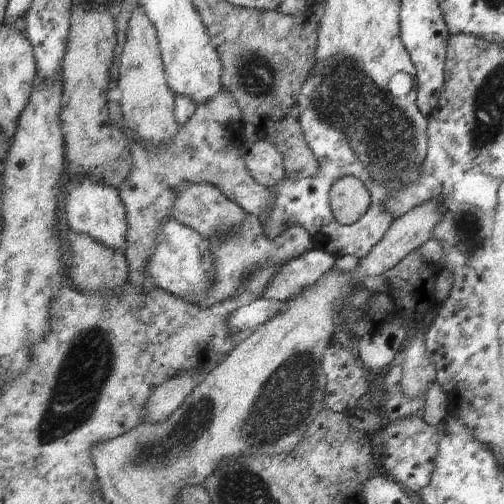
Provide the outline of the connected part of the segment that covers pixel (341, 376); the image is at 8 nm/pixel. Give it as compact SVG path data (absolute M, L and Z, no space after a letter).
M336 340L324 348L320 365L326 378L323 394L324 407L331 413L349 413L356 404L356 398L367 390L365 381L367 372L340 340Z

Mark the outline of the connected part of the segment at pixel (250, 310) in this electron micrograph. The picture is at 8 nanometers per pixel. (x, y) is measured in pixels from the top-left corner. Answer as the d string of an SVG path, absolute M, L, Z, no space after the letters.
M259 298L228 315L227 324L234 334L234 346L247 338L255 328L284 309L284 302Z

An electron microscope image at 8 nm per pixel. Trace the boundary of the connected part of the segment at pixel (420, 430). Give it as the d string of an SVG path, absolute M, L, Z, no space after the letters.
M411 415L385 422L374 436L376 443L381 443L378 456L381 456L381 466L387 476L391 476L407 491L418 492L428 485L435 468L434 460L439 442L436 426L428 425L421 419L421 415Z

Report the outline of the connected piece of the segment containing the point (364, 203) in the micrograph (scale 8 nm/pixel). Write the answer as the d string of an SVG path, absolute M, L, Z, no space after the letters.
M343 177L330 186L328 203L333 218L339 224L348 225L367 210L370 196L358 178Z

